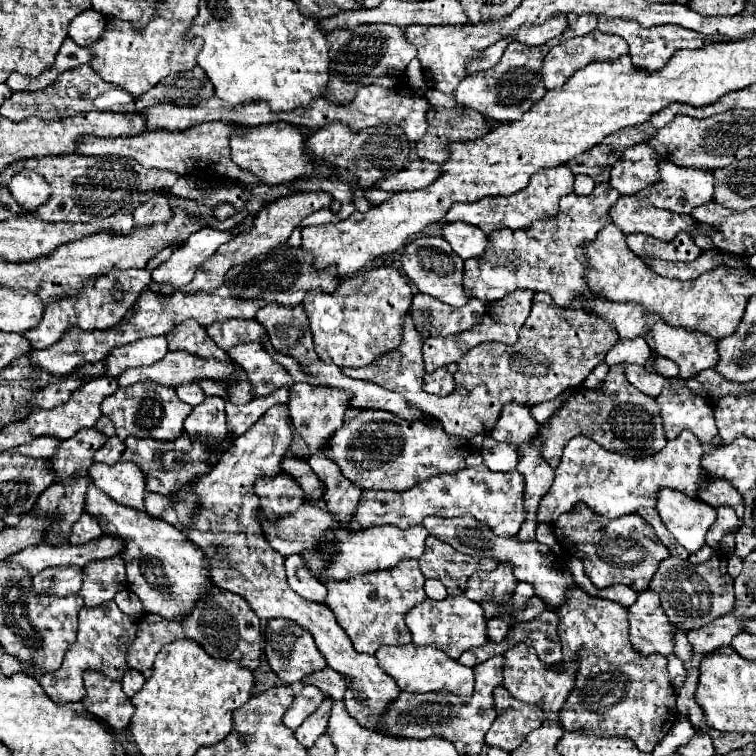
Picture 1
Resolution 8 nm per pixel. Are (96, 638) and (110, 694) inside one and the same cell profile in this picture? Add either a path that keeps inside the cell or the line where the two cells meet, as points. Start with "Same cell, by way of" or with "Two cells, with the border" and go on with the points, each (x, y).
Two cells, with the border (81, 702), (86, 695), (83, 681), (83, 673), (85, 671), (99, 670), (107, 675), (107, 677), (120, 681)

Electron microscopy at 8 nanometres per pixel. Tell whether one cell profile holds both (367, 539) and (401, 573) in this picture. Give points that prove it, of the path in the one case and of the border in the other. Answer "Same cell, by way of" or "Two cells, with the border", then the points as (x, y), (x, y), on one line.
Two cells, with the border (349, 577), (356, 577), (365, 573), (372, 573), (381, 569), (391, 569), (391, 567), (394, 567), (399, 561), (402, 561), (406, 558), (418, 559)

